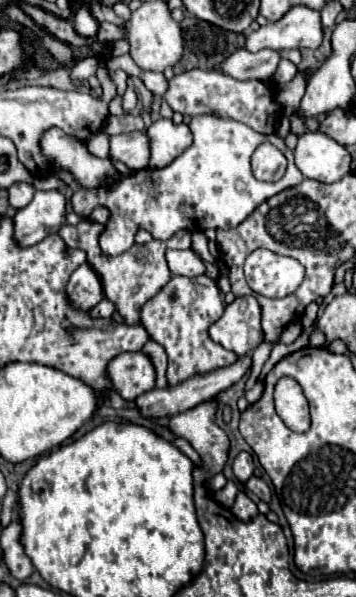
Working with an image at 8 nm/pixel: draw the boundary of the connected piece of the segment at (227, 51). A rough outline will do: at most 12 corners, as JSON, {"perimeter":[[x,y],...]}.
{"perimeter":[[198,18],[180,22],[180,70],[218,68],[244,36]]}

